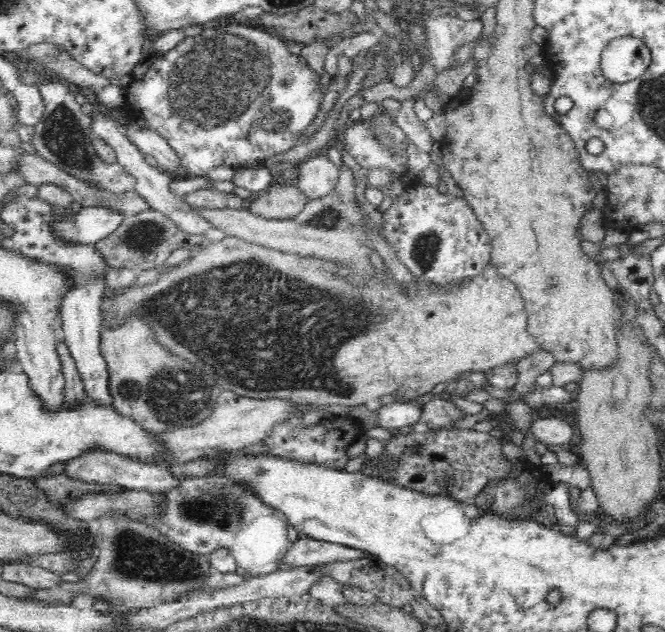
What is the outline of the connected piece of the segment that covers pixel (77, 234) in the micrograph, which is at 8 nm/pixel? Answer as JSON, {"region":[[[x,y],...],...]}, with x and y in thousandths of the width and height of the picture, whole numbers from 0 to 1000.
{"region":[[[126,328],[111,347],[83,353],[84,375],[119,386],[144,386],[170,370],[188,351],[179,334],[156,328]]]}

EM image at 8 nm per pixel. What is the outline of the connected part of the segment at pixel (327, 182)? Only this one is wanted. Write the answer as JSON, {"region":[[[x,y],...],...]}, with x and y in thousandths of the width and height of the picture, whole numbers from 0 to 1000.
{"region":[[[486,241],[465,245],[448,259],[450,277],[442,286],[465,316],[484,313],[501,304],[508,291],[508,263]]]}

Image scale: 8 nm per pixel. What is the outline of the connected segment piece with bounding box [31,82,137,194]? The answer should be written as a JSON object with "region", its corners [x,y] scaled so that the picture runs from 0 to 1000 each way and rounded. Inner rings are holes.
{"region":[[[75,130],[60,136],[60,146],[66,157],[68,177],[60,193],[51,198],[47,223],[51,241],[87,266],[167,304],[183,307],[203,299],[205,280],[186,263],[177,256],[159,259],[147,250],[135,218],[137,187],[123,177],[120,165],[111,157],[111,149],[104,146],[101,133]]]}

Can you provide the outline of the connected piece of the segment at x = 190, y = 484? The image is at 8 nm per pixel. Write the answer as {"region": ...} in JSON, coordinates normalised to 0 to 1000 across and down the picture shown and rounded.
{"region":[[[316,747],[310,753],[283,753],[283,756],[275,755],[275,761],[269,764],[256,775],[247,777],[242,782],[242,793],[236,797],[236,805],[227,813],[220,815],[214,812],[208,820],[208,826],[218,829],[220,832],[227,832],[232,839],[236,839],[241,845],[245,845],[253,854],[262,858],[268,864],[274,864],[284,870],[286,873],[299,877],[299,878],[314,878],[322,875],[322,870],[340,869],[349,883],[353,883],[358,896],[362,896],[370,902],[370,905],[379,911],[391,911],[395,908],[403,908],[412,902],[417,902],[417,896],[421,892],[423,886],[429,881],[430,872],[436,867],[439,858],[433,853],[433,826],[427,810],[415,802],[403,799],[373,764],[367,761],[352,761],[347,753],[335,753],[332,747]]]}

